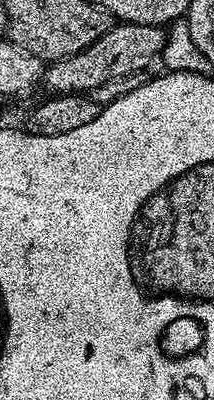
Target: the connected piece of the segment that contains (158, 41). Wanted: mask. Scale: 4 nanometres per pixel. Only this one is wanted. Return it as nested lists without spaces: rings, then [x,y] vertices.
[[[116,22],[93,45],[81,49],[81,53],[73,53],[69,57],[46,64],[42,82],[47,83],[48,92],[56,95],[81,95],[93,93],[105,81],[113,81],[117,77],[134,75],[142,72],[151,62],[158,60],[163,53],[167,40],[167,32],[163,27],[153,25],[137,25],[136,23]]]

